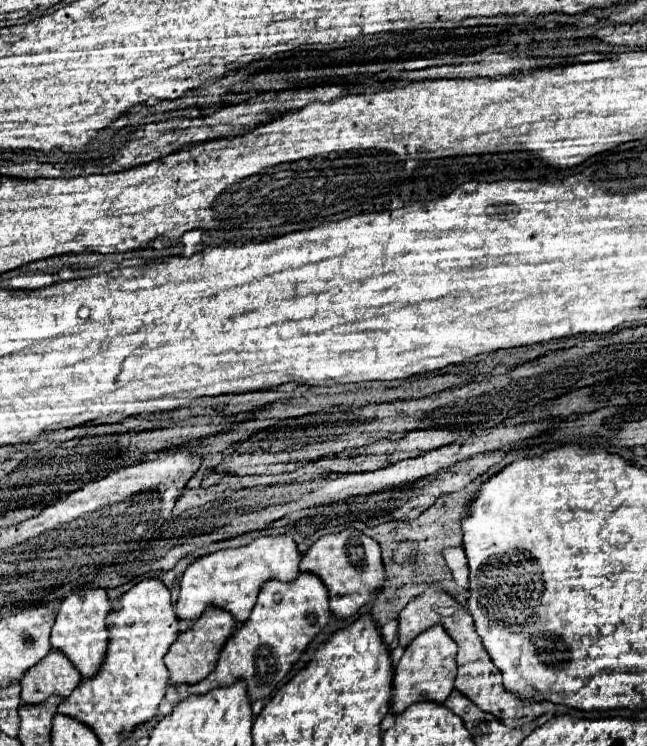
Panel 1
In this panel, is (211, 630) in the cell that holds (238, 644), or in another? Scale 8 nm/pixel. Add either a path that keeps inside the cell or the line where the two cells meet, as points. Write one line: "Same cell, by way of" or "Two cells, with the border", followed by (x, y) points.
Two cells, with the border (178, 686), (198, 684), (198, 682), (205, 680), (215, 670), (226, 642), (234, 635), (237, 623)

